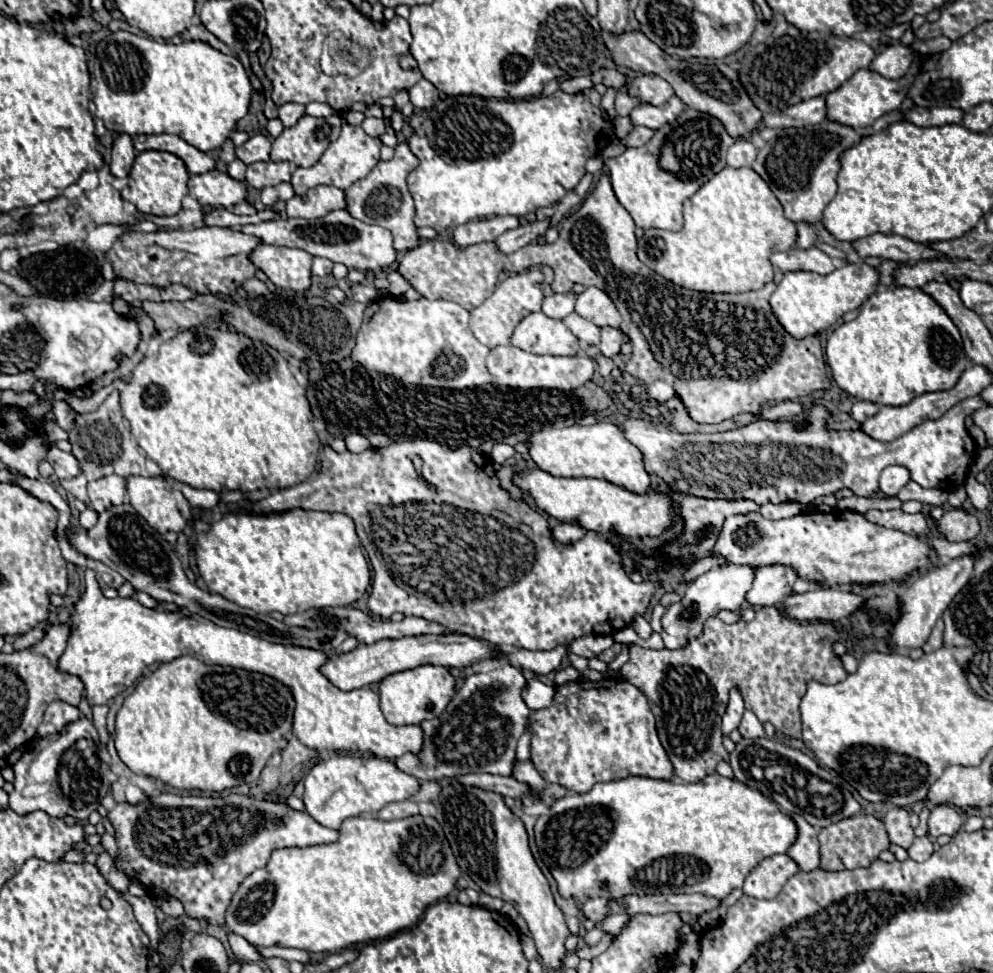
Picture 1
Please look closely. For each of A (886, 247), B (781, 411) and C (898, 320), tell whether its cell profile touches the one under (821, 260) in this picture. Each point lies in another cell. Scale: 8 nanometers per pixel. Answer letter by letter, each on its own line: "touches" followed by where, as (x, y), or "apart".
A: apart
B: apart
C: apart

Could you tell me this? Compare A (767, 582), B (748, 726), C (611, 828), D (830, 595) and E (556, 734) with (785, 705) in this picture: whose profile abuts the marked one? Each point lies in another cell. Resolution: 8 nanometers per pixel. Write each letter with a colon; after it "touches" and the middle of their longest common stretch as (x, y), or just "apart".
A: touches (769, 606)
B: touches (755, 715)
C: touches (697, 781)
D: touches (804, 621)
E: touches (654, 723)

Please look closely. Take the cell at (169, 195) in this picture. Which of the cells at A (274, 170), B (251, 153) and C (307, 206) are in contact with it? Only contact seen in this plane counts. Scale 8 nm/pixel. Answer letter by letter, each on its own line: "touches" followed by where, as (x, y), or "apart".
A: apart
B: apart
C: apart

